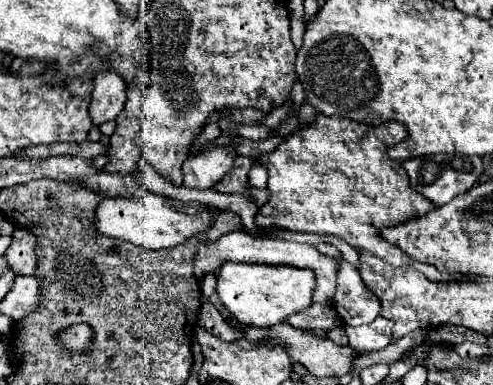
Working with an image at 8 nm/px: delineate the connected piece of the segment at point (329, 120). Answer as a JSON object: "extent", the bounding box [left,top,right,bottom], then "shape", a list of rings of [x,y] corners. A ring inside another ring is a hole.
{"extent":[255,113,435,267],"shape":[[[319,113],[313,125],[295,131],[273,153],[259,157],[269,173],[267,189],[271,193],[271,201],[259,209],[255,217],[257,227],[335,235],[347,241],[353,249],[369,251],[395,267],[413,267],[415,261],[399,247],[387,243],[381,237],[381,229],[423,217],[433,211],[435,205],[411,189],[407,171],[399,161],[387,155],[387,149],[395,139],[399,137],[401,141],[401,133],[397,129],[403,127],[395,123],[393,133],[389,123],[373,127]]]}

